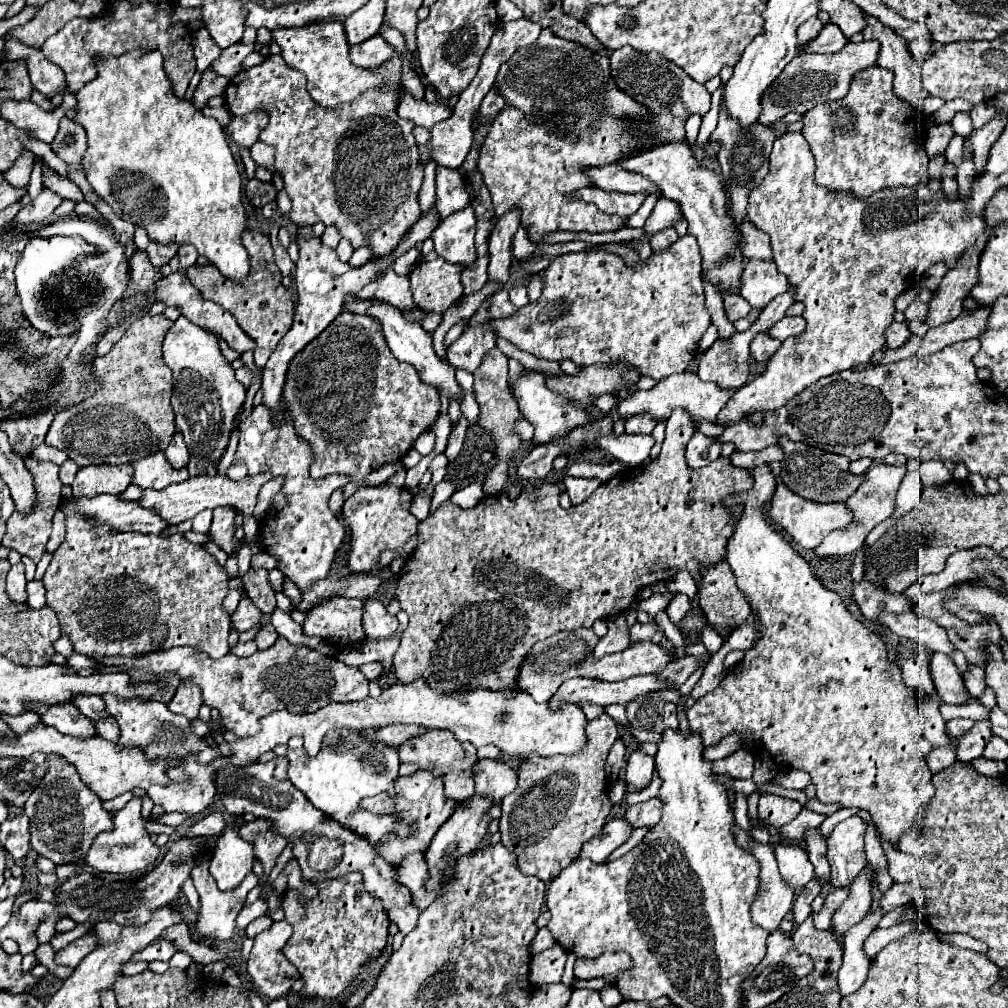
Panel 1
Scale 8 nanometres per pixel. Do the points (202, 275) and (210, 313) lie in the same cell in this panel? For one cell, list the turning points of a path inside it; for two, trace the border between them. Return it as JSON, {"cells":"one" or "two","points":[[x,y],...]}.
{"cells":"two","points":[[185,274],[192,283],[192,286],[195,286],[205,299],[219,304],[224,310],[232,314],[238,326],[244,332],[247,332],[256,344]]}

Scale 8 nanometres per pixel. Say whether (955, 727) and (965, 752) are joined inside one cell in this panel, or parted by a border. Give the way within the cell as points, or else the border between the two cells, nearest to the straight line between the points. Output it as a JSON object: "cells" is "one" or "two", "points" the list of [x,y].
{"cells":"two","points":[[955,742],[958,738],[960,738],[960,736],[967,734],[968,730],[971,730],[972,726],[974,726],[975,723]]}

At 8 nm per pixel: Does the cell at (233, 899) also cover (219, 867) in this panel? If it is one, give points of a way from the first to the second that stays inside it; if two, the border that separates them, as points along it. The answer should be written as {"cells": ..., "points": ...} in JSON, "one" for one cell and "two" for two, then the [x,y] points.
{"cells":"two","points":[[212,848],[209,871],[216,879],[218,888],[221,891],[236,889],[244,881],[244,878],[247,877],[248,872],[252,871]]}

